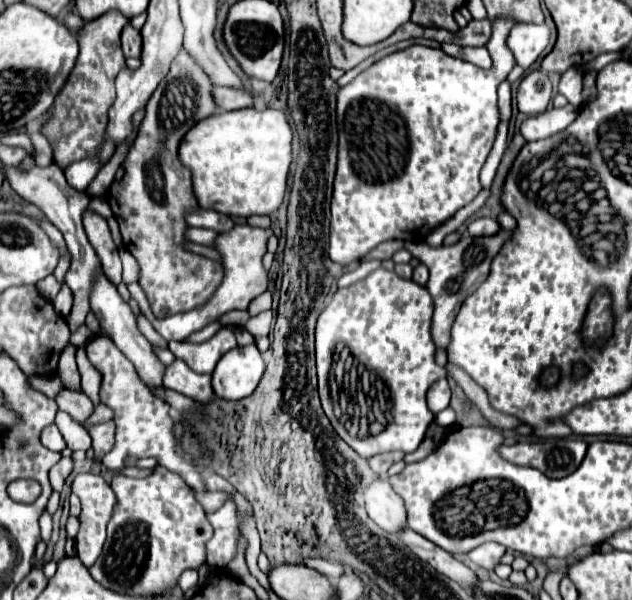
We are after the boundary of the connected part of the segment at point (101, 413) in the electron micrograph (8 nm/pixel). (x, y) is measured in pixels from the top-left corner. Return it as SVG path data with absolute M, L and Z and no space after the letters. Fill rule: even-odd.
M99 404L97 408L95 408L95 412L89 416L89 422L91 424L97 424L97 422L107 422L107 420L113 420L113 410L109 408L109 406L105 406L105 404Z

